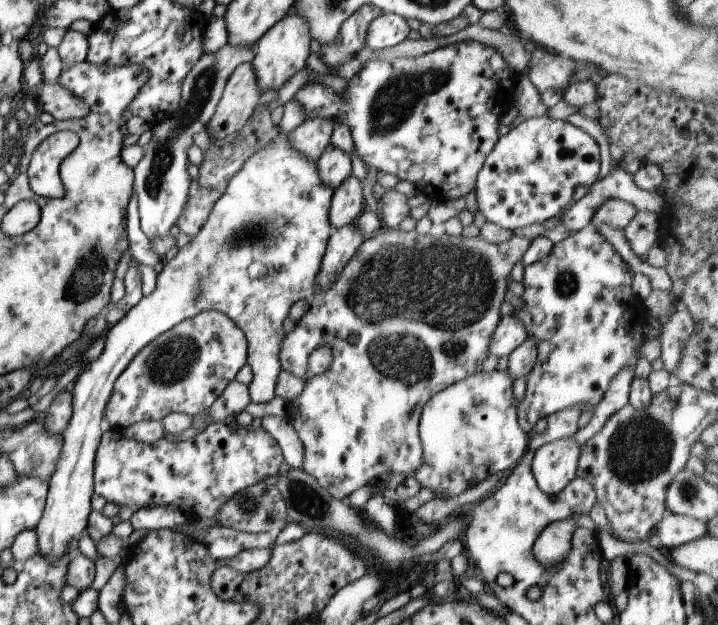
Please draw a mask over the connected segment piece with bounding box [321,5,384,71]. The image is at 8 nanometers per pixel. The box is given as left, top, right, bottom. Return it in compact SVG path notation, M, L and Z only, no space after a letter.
M366 5L356 10L346 22L342 23L340 36L332 46L321 46L322 58L332 70L340 68L344 62L354 59L354 56L366 45L366 35L370 22L384 14L378 6Z

